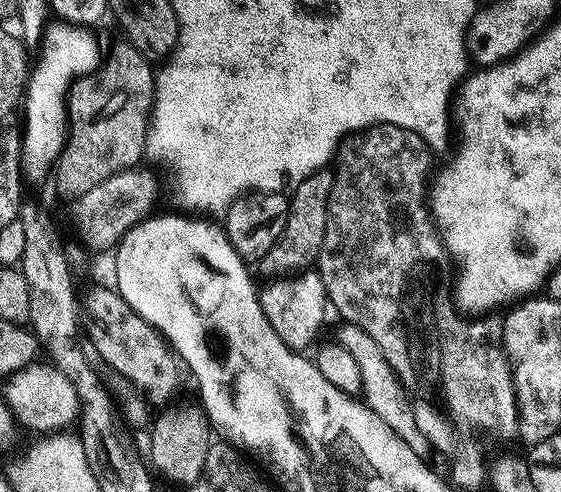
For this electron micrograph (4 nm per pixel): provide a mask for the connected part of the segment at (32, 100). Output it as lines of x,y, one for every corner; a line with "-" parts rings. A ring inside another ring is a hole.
63,21
55,24
57,27
49,26
44,32
42,41
42,52
44,56
40,59
40,79
36,77
29,78
26,84
26,98
22,103
22,119
28,122
28,128
23,128
22,131
22,151
26,158
23,160
22,167
32,179
49,178
50,170
57,162
61,151
63,150
64,140
66,138
66,128
68,126
68,88
72,86
77,78
78,70
76,71
76,63
80,67
84,67
87,63
95,64
96,51
88,44
89,32
84,29
77,30
71,23

